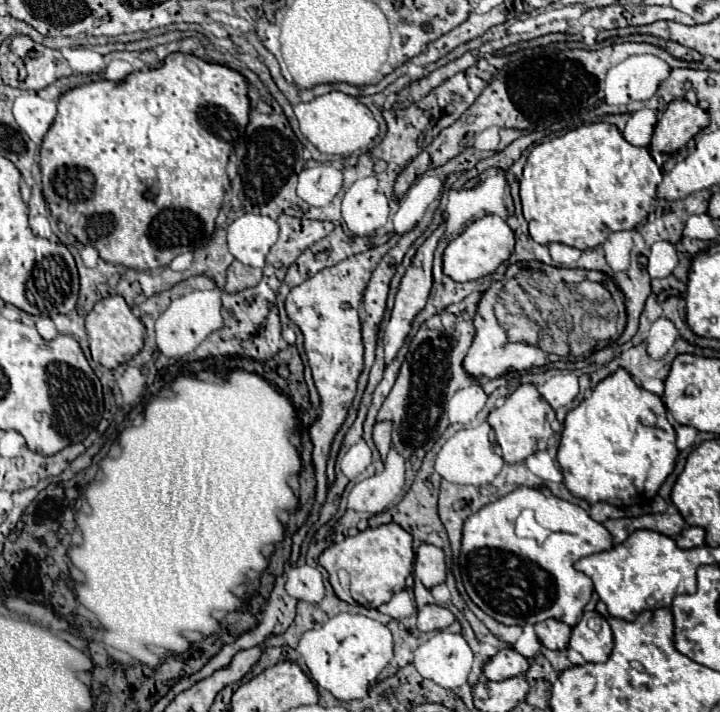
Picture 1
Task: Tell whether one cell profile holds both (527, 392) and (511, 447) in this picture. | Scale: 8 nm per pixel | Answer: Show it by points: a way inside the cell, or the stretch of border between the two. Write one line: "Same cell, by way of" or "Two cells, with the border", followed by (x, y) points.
Same cell, by way of (513, 416), (516, 445)

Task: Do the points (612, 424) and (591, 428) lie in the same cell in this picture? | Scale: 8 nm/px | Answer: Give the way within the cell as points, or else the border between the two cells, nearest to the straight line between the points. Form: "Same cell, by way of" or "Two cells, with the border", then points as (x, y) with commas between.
Same cell, by way of (601, 427)

